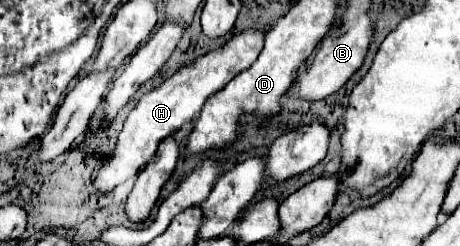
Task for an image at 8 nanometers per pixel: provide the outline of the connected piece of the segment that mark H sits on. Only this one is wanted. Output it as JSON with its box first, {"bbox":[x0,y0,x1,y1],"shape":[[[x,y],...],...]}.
{"bbox":[93,30,265,194],"shape":[[[245,30],[237,36],[233,36],[223,48],[201,56],[197,62],[189,64],[187,68],[179,68],[159,88],[145,94],[139,100],[139,104],[135,106],[135,110],[129,114],[129,118],[125,120],[125,126],[117,138],[115,150],[103,162],[99,174],[93,182],[95,190],[99,194],[109,194],[115,186],[123,184],[125,180],[129,180],[131,176],[141,172],[151,162],[159,144],[165,138],[179,132],[187,122],[191,122],[201,112],[205,100],[211,94],[223,90],[223,86],[227,86],[227,82],[231,78],[235,78],[239,72],[247,70],[255,62],[259,48],[263,46],[263,34],[265,34],[265,30]]]}

